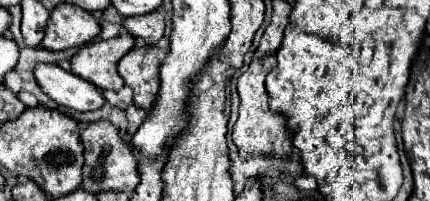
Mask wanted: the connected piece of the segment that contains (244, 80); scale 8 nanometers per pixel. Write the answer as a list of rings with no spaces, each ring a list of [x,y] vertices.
[[[275,54],[265,56],[265,58],[251,58],[247,72],[243,72],[237,78],[237,92],[241,98],[241,106],[239,106],[239,120],[233,128],[233,142],[237,144],[243,158],[259,156],[259,154],[271,154],[271,156],[291,156],[293,154],[287,118],[271,110],[269,96],[265,90],[265,76],[271,72],[275,64],[277,64]]]

